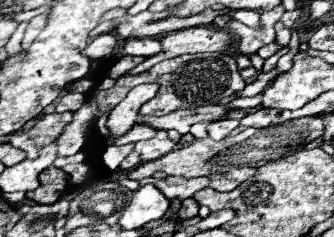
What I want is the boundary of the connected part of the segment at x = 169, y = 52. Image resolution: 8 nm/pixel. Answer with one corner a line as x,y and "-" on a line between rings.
193,27
193,29
181,29
173,31
167,37
161,39
161,53
145,59
141,65
129,71
129,75
139,75
143,71
149,71
155,63
185,55
185,53
203,53
203,51
225,51
231,45
231,35
223,29
207,29
207,27

